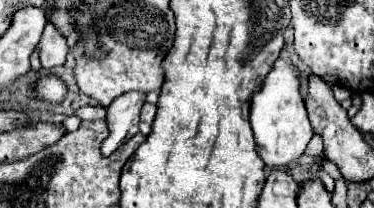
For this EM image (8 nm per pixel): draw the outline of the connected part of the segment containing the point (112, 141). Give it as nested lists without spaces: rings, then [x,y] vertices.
[[[127,92],[117,96],[113,104],[107,106],[107,128],[109,136],[101,142],[101,154],[111,156],[125,140],[139,132],[139,112],[145,102],[143,92]]]

